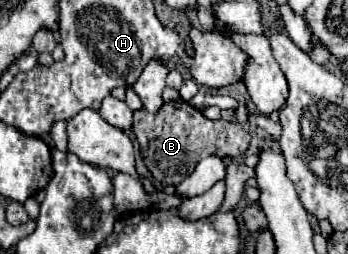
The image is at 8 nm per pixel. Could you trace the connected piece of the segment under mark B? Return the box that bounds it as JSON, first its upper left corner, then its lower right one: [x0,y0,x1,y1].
[133,100,251,188]

